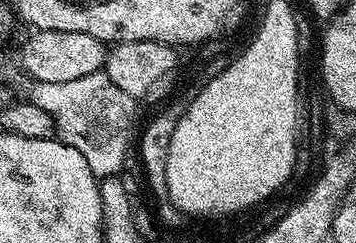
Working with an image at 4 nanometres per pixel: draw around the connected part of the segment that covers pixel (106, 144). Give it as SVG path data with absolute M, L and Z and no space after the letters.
M104 71L69 80L68 83L34 81L31 86L29 100L48 111L54 121L57 140L80 151L95 177L116 177L123 172L126 152L132 149L130 128L134 125L135 98L120 91Z

